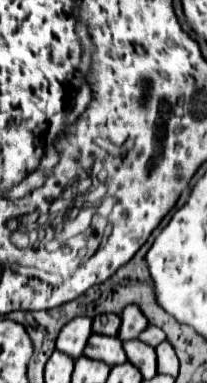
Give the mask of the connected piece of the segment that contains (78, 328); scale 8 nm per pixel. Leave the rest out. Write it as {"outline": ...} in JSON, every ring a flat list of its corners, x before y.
{"outline":[[79,317,67,323,59,337,57,337,57,351,69,355,73,361,77,361,87,345,87,339,91,337,91,319,89,317]]}

